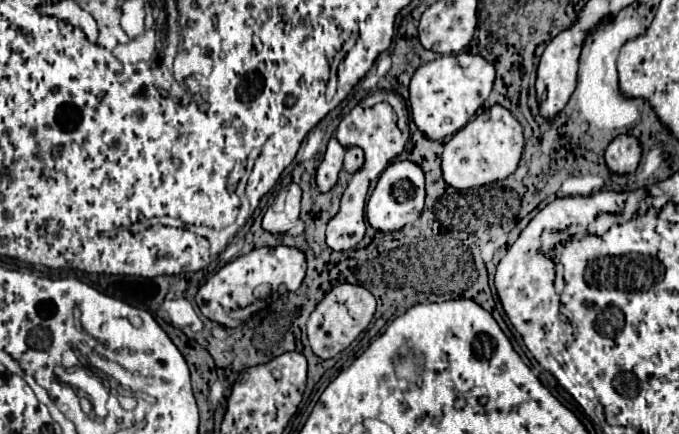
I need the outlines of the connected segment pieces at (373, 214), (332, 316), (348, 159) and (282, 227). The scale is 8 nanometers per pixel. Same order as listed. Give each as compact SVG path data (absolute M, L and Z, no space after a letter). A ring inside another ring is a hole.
M394 161L384 169L384 173L378 179L376 189L372 191L368 203L366 203L366 219L372 229L382 233L400 231L404 225L414 223L424 207L424 173L422 169L412 161Z
M338 285L334 287L312 311L306 329L308 329L308 341L312 351L320 357L320 359L330 359L336 357L338 353L342 353L372 321L376 311L376 299L374 295L360 287L360 285Z
M348 147L348 149L346 149L344 169L346 169L348 173L354 173L356 169L360 169L362 161L364 161L364 153L362 153L358 147Z
M290 183L284 187L274 203L268 207L268 211L262 217L262 229L272 235L290 235L294 227L302 225L300 219L300 197L302 191L298 185Z

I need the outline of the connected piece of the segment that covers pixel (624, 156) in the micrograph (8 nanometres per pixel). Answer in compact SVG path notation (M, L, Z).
M620 135L616 137L606 153L604 153L604 159L606 159L606 167L616 173L616 175L628 175L628 173L634 173L636 167L638 167L638 161L640 161L640 145L636 141L636 137L628 137L628 135Z

